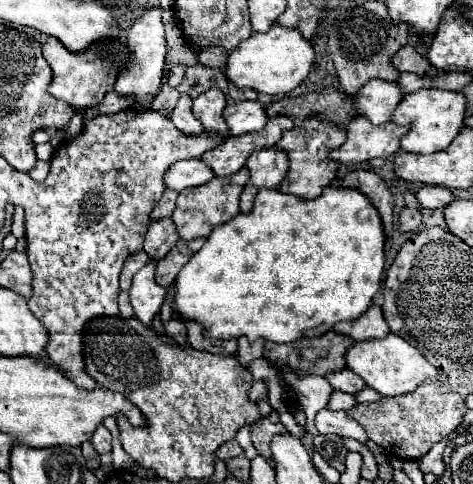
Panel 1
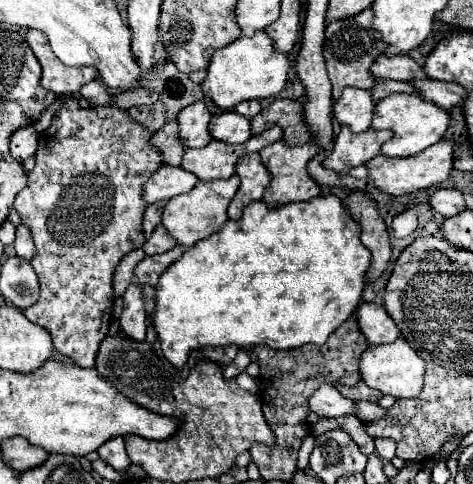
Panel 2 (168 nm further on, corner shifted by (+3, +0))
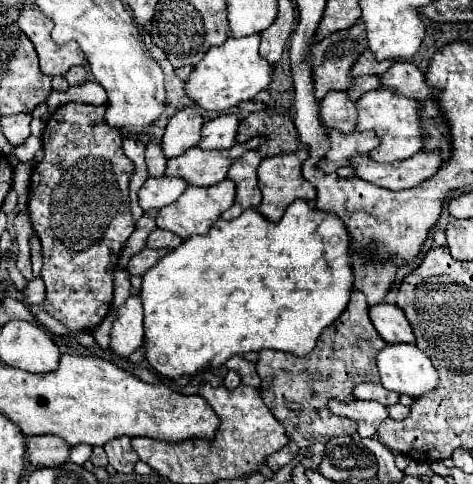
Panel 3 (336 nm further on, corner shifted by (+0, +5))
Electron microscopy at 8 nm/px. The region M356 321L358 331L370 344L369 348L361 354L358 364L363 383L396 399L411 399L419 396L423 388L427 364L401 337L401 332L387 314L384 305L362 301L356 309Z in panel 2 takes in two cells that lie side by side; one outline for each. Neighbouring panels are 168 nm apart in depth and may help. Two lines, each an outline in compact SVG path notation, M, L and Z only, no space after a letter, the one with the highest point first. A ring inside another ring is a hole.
M362 301L356 309L358 331L370 345L391 343L401 337L384 305Z
M399 337L391 343L369 345L360 356L358 370L361 380L367 386L396 399L411 399L419 396L423 388L426 365L415 349Z

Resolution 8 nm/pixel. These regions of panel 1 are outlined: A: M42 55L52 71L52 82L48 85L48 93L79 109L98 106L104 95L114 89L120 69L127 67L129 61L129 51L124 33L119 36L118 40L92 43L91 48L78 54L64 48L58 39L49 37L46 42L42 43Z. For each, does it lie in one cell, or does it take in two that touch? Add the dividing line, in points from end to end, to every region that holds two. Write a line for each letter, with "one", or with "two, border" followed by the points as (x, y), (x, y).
A: one

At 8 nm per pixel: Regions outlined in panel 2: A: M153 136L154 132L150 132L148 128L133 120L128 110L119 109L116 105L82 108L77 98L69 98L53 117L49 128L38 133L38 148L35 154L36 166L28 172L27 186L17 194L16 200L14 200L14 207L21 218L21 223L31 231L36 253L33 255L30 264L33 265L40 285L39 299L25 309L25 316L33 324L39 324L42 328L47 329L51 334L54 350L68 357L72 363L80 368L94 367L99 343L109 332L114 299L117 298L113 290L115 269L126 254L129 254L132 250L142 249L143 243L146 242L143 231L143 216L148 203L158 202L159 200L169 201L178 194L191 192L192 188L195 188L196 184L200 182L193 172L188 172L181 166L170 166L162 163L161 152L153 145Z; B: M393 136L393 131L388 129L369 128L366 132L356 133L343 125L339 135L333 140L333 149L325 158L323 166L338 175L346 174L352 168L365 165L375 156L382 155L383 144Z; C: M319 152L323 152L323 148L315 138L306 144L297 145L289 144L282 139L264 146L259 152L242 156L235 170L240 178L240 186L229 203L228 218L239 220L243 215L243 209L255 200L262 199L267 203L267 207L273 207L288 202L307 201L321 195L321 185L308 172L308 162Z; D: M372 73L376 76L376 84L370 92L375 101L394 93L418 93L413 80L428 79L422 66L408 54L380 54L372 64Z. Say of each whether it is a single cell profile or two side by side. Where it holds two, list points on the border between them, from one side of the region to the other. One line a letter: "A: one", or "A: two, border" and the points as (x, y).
A: two, border (162, 163), (142, 187), (142, 196), (148, 202)
B: one
C: two, border (259, 152), (258, 154), (266, 165), (271, 177), (262, 195), (262, 199)
D: two, border (376, 78), (384, 77), (411, 82)

